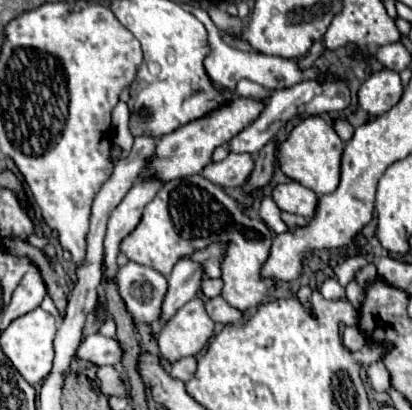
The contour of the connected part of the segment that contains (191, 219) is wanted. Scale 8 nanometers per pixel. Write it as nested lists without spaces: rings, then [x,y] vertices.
[[[202,174],[166,182],[156,198],[146,204],[140,224],[120,242],[120,250],[128,260],[170,276],[174,264],[182,256],[194,254],[216,240],[228,242],[228,250],[222,260],[222,298],[240,312],[256,308],[274,288],[274,282],[260,274],[262,264],[270,254],[272,232],[262,220],[250,218],[236,200]]]

